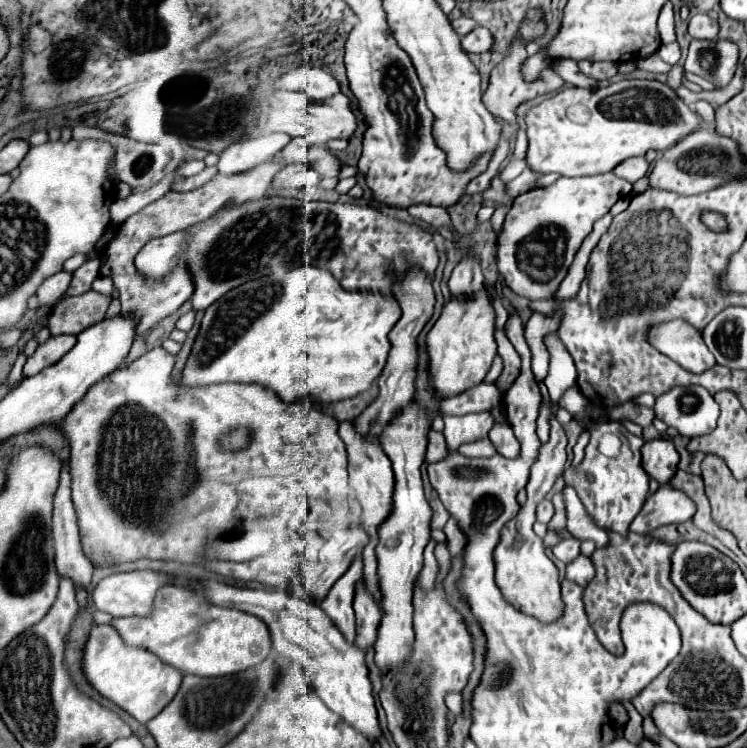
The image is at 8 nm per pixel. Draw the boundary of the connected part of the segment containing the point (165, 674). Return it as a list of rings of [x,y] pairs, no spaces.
[[[112,625],[92,627],[84,649],[84,675],[104,697],[128,711],[140,723],[156,717],[172,701],[182,683],[182,673],[176,667],[162,663],[154,653],[146,649],[126,645]]]

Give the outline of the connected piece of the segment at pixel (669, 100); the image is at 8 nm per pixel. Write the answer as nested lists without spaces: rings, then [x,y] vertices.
[[[624,79],[618,83],[610,83],[610,87],[602,89],[580,89],[566,87],[554,97],[544,99],[534,105],[526,115],[528,125],[528,155],[526,163],[530,169],[540,173],[560,173],[564,177],[578,175],[598,175],[612,171],[620,161],[628,157],[646,155],[646,151],[664,151],[676,145],[686,135],[694,133],[700,127],[698,115],[678,99],[672,87],[660,83],[656,79]]]

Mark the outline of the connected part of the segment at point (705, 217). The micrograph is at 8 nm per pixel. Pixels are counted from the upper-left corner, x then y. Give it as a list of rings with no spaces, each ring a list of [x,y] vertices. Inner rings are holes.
[[[702,211],[700,219],[702,219],[702,223],[704,223],[708,229],[712,229],[712,231],[726,231],[726,229],[728,229],[728,223],[726,223],[724,215],[720,215],[720,213],[716,213],[716,211]]]

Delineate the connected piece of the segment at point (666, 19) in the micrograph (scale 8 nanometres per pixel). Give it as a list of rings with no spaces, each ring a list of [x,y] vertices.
[[[668,1],[668,3],[662,7],[662,11],[660,11],[658,31],[660,31],[662,43],[672,43],[672,41],[676,41],[676,35],[674,35],[674,7],[672,7],[670,1]]]

